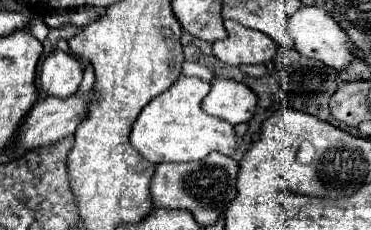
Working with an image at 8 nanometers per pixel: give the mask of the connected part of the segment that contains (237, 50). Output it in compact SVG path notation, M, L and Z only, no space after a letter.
M225 20L225 28L229 36L212 44L213 54L218 60L224 63L259 64L269 62L277 54L277 44L267 34L245 28L235 20Z

